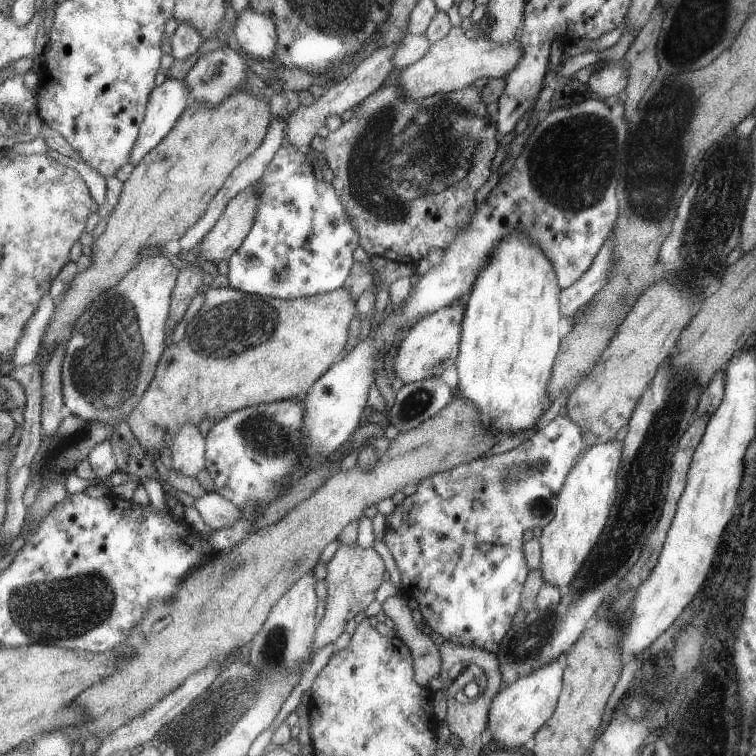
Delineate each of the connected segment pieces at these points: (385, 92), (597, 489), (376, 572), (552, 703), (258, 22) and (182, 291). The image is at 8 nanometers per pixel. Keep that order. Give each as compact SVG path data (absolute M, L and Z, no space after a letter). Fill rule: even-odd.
M383 84L379 90L370 94L353 109L354 115L352 118L348 122L344 122L338 130L330 131L326 138L320 138L317 135L312 140L308 148L318 155L321 154L334 173L333 188L337 190L338 197L341 198L345 208L348 209L349 216L353 220L353 226L361 233L361 246L368 256L375 255L399 264L416 266L422 258L430 253L431 249L446 249L472 219L473 212L476 211L476 193L490 177L490 166L492 166L494 152L496 152L496 146L498 146L496 144L496 118L488 114L487 105L481 98L482 92L483 88L470 85L458 91L438 93L424 99L410 99L401 85L386 86Z
M610 440L588 447L578 458L569 473L561 492L557 494L557 510L554 519L543 528L541 567L543 580L565 591L580 571L584 560L594 548L608 522L612 504L618 492L618 468L622 460L622 441Z
M343 546L339 549L328 562L328 598L326 598L326 614L322 622L316 628L313 644L310 653L314 655L326 645L334 643L340 634L346 631L350 620L354 619L357 613L364 611L372 602L375 601L375 592L383 583L385 572L384 560L373 547L362 549L356 546Z
M553 659L549 664L533 669L533 672L528 675L502 687L490 704L487 725L487 728L492 731L492 740L497 743L498 747L516 749L537 735L553 716L563 684L564 668L557 659Z
M248 6L239 13L239 17L235 20L233 36L239 43L239 50L246 52L249 56L265 64L274 62L277 47L277 30L276 22L272 18L266 17L261 13L256 13Z
M192 264L191 267L181 270L178 276L176 287L172 293L172 304L169 311L168 326L166 330L166 347L174 344L172 338L176 326L183 320L189 304L197 295L196 291L203 284L203 275L205 273Z

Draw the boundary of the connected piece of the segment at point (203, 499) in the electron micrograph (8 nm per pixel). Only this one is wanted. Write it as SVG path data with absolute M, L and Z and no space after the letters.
M205 493L195 500L193 506L200 513L204 523L212 529L231 526L240 515L240 508L219 493Z

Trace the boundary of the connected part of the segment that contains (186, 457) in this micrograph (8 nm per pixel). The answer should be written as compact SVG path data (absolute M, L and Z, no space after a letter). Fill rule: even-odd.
M196 425L182 427L169 447L173 468L184 475L196 477L205 466L205 443L206 440Z

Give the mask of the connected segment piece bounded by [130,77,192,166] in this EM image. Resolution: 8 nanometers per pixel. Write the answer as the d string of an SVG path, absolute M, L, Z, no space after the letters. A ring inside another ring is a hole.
M168 77L162 82L150 96L140 135L130 152L130 163L138 165L172 131L191 102L191 90L184 79Z

